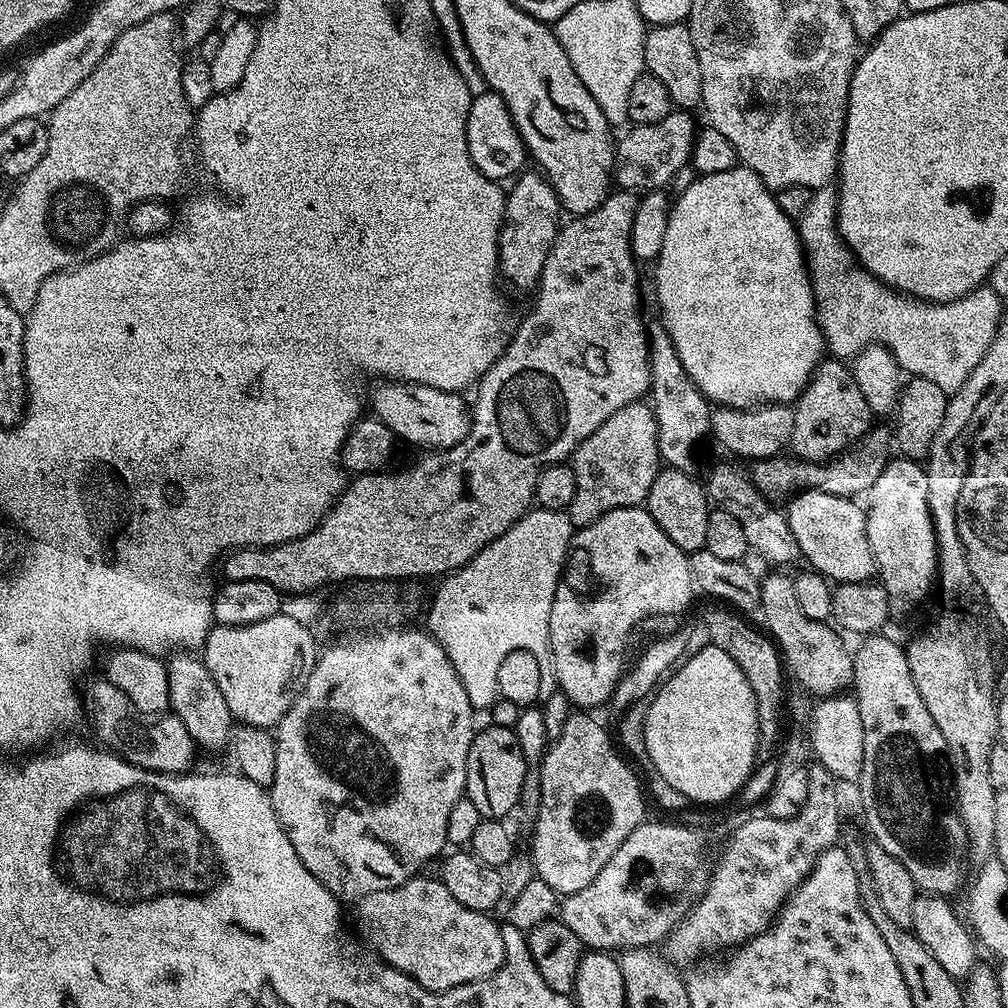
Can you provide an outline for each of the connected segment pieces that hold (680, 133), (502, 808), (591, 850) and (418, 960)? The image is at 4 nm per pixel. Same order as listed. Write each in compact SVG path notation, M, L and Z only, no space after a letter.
M673 110L662 122L631 125L621 139L615 143L615 162L613 164L613 177L615 183L625 191L657 191L667 187L678 169L689 165L692 156L693 142L696 140L696 125L693 116L686 110Z
M487 726L475 733L466 762L466 799L474 802L478 814L485 820L504 820L517 811L522 778L528 764L519 746L515 731L510 728Z
M572 714L565 722L561 736L547 745L547 751L542 757L541 802L534 817L536 829L532 832L530 855L538 879L546 882L546 886L550 886L558 894L577 892L590 886L595 875L626 842L630 832L646 820L646 796L642 791L641 777L632 773L633 765L621 755L613 737L608 737L607 730L592 716L595 715Z
M420 874L405 882L402 886L390 890L378 890L369 896L363 896L355 905L356 928L359 939L372 951L400 972L413 976L427 992L445 992L475 980L484 980L493 976L504 964L505 933L489 913L470 910L446 890L444 881Z

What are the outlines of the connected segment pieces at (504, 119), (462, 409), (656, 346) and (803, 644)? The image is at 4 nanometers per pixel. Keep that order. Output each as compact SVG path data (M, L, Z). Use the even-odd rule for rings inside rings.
M492 89L478 92L471 102L466 120L466 144L470 160L484 177L497 182L506 182L523 171L528 162L527 148L506 102ZM505 180L505 181L504 181Z
M385 379L372 392L372 408L375 419L381 420L390 426L390 430L401 441L413 444L416 448L432 448L428 450L447 450L458 446L466 438L472 425L472 414L469 401L463 400L460 392L447 392L438 390L434 386L425 384L410 384L407 380Z
M659 322L649 323L648 357L652 371L652 387L650 389L650 407L656 415L658 426L658 450L660 459L667 467L677 468L692 474L696 468L696 447L700 439L709 435L712 426L712 408L710 401L700 393L700 387L686 374L682 362L672 345L668 329Z
M769 571L760 580L758 612L764 615L763 627L767 635L774 641L787 671L796 675L797 682L806 691L813 692L816 698L843 693L852 682L853 653L850 648L848 652L847 646L840 641L841 633L835 627L823 620L811 620L802 614L802 606L798 606L798 597L794 595L793 577L783 576L780 572L783 571Z

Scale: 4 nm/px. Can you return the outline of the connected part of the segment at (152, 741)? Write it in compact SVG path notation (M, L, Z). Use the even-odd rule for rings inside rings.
M99 678L82 692L82 708L92 719L92 728L101 745L109 752L115 752L134 766L152 768L155 772L188 774L196 764L198 745L190 730L171 711L154 714L137 712L134 702L118 690L106 678Z

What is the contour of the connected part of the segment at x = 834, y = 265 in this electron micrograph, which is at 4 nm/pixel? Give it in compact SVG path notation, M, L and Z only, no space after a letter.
M835 183L815 189L810 206L806 206L806 214L802 214L798 221L800 243L804 246L806 267L808 275L812 277L812 293L816 299L816 323L824 336L827 351L836 358L855 358L867 344L881 344L890 350L890 354L894 354L901 373L909 377L926 378L934 382L938 390L949 394L958 391L962 382L970 378L970 370L982 362L982 354L986 354L986 346L990 346L998 330L1002 298L993 288L981 286L966 293L961 300L934 304L930 300L917 300L914 296L906 296L903 292L888 288L860 264L845 243L837 227L837 201L838 188Z

